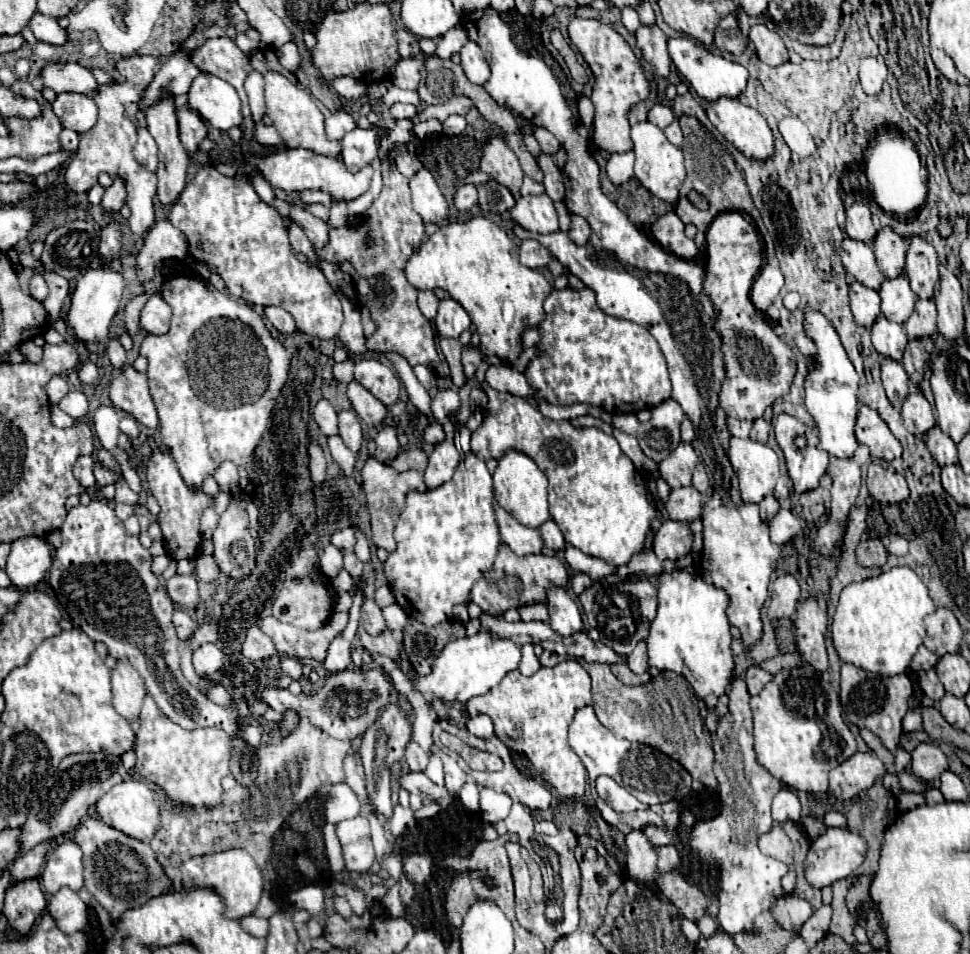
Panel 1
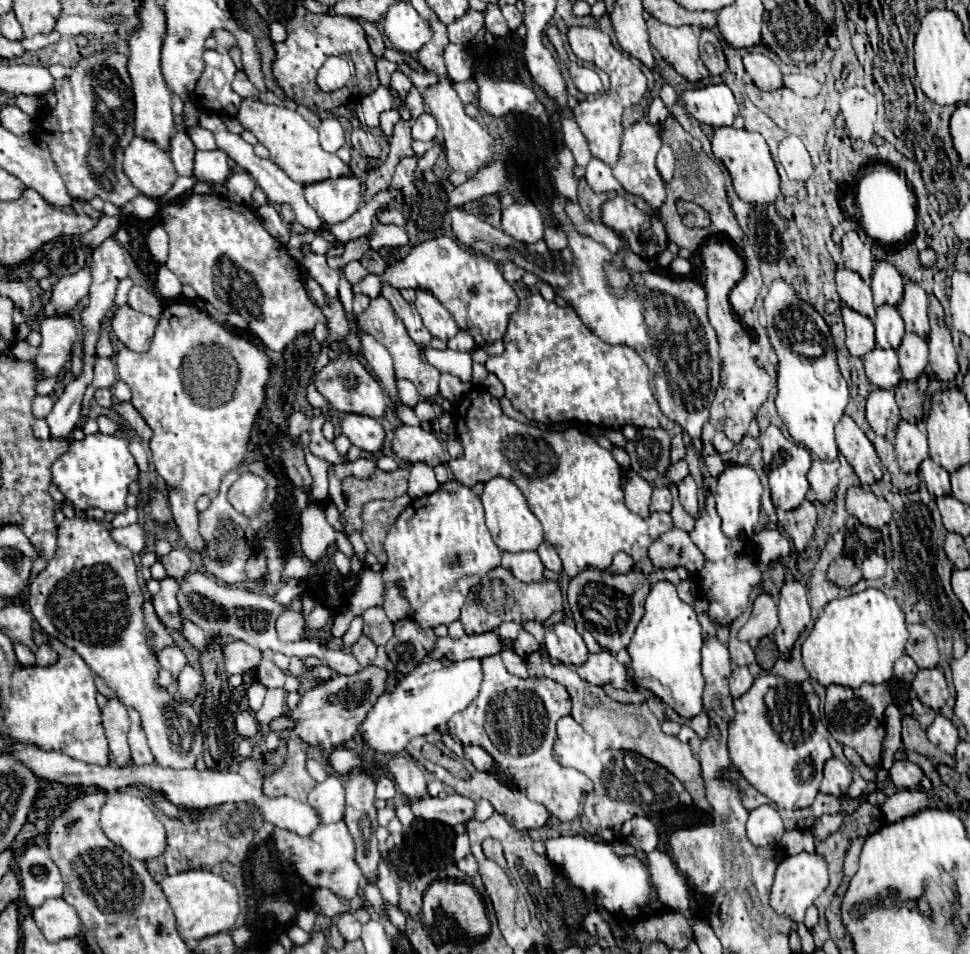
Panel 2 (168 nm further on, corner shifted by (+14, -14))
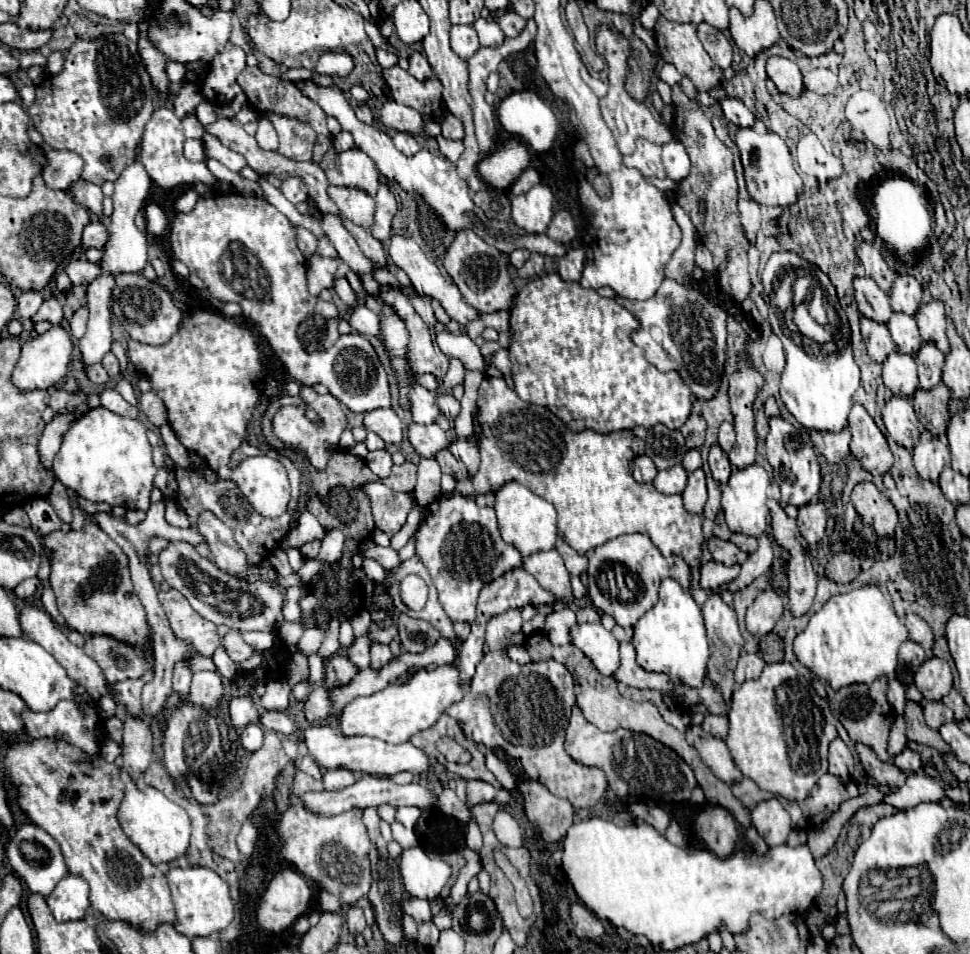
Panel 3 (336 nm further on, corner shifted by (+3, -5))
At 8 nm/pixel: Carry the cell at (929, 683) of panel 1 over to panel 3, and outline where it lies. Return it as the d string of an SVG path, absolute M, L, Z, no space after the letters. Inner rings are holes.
M925 701L923 711L925 711L925 723L931 729L939 729L943 723L953 719L953 711L945 707L941 701Z

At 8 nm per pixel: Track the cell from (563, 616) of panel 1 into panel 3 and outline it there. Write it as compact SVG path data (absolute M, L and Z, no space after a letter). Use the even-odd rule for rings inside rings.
M577 623L571 643L581 649L603 675L613 675L619 665L619 641L601 623Z

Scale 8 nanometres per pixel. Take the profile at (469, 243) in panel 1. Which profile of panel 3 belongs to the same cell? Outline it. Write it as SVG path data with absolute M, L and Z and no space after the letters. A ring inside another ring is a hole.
M459 231L443 257L443 267L459 287L463 301L481 313L509 311L513 307L517 289L509 275L507 263L509 263L507 255L483 243L483 239L479 239L473 231Z

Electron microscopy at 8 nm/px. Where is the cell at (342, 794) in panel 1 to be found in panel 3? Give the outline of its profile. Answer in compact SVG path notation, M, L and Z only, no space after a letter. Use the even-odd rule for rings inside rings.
M339 767L339 769L329 769L329 771L325 771L325 775L323 775L323 787L325 787L327 791L341 789L341 787L349 787L349 785L353 785L353 783L355 783L353 771L343 769L343 767Z

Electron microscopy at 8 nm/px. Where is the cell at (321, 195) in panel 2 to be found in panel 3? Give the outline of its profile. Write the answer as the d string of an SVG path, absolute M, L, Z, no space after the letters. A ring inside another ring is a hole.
M333 185L327 189L327 193L337 205L339 213L351 219L355 225L369 227L373 223L375 203L369 193L361 189L353 189L353 187L333 187Z

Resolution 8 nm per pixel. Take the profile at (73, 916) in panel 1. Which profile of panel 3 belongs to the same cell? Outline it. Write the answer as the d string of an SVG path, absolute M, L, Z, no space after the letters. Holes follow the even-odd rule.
M67 875L47 897L47 905L59 923L79 921L89 909L89 887L77 875Z

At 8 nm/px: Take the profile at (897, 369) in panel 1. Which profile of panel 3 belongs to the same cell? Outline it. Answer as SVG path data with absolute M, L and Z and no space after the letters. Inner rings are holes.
M893 395L883 411L883 423L889 431L889 435L903 447L907 447L909 451L915 447L915 439L919 437L919 431L921 431L921 423L919 419L915 417L915 411L913 411L913 405L909 399L905 397L897 397Z

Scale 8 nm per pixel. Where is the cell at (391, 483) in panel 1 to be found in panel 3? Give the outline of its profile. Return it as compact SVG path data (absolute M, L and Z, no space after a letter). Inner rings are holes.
M381 481L369 483L365 491L371 497L375 527L387 533L389 537L399 533L407 515L417 507L417 499L413 491L397 493L397 491L391 491L387 485L383 485Z

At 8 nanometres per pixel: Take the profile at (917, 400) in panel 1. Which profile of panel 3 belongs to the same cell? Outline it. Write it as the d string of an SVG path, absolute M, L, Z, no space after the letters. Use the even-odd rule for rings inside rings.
M927 429L921 431L919 443L913 449L913 463L923 479L937 481L941 469L949 465L949 447L945 437L935 437Z

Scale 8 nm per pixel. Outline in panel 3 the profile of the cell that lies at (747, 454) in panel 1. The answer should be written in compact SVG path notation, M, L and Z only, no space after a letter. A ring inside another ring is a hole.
M753 463L745 469L733 469L727 489L723 489L723 499L721 499L727 527L733 533L743 533L743 535L751 535L751 537L759 537L761 533L765 533L767 517L769 517L767 489L769 489L769 475L761 465Z

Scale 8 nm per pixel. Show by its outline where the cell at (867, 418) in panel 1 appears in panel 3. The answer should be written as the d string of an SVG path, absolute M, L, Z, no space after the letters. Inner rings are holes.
M855 403L849 413L849 429L853 435L851 453L863 463L863 469L875 477L885 475L893 465L891 449L873 417L859 403Z

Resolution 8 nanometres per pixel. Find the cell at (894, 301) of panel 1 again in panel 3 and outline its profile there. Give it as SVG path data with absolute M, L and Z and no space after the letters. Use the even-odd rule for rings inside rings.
M893 313L887 327L891 331L893 341L897 343L897 351L903 351L903 353L909 353L909 355L915 355L919 351L923 339L919 335L919 329L917 329L913 315Z

